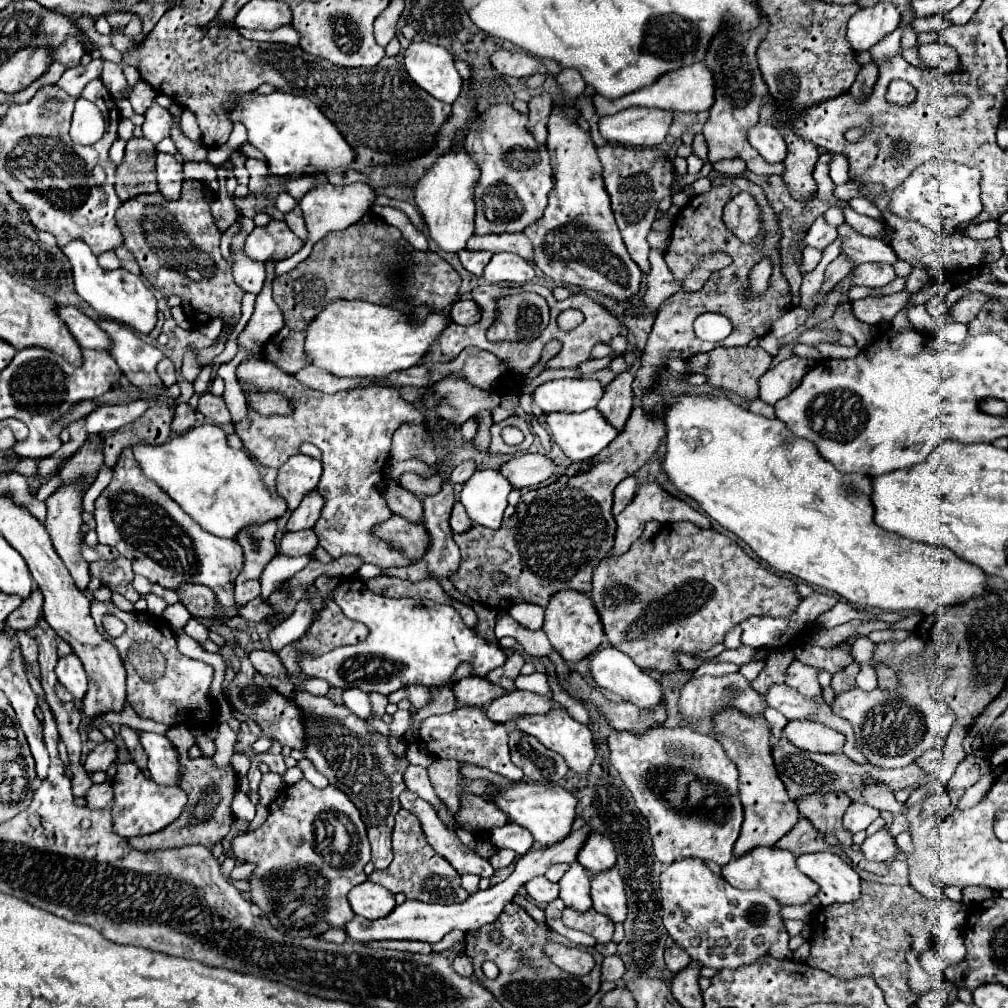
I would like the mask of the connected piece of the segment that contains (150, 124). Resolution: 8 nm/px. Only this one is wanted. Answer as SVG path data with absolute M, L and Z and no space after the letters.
M156 100L144 112L144 118L146 118L144 120L144 138L148 138L152 144L158 144L166 136L170 136L170 128L174 124L174 118Z

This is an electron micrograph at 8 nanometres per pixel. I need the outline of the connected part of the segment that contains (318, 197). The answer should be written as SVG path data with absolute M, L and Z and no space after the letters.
M356 182L356 184L348 184L348 186L334 186L334 184L318 184L316 188L308 190L298 206L304 214L304 220L306 220L306 228L310 232L310 238L308 242L314 244L316 240L320 240L322 236L330 234L330 232L338 232L338 230L344 230L348 228L350 224L358 222L366 210L370 210L372 206L372 200L374 200L376 192L364 184L364 182Z

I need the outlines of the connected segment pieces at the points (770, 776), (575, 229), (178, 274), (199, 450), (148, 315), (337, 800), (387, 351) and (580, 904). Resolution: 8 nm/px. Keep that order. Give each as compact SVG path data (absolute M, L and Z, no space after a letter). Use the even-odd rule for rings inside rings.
M738 710L718 712L714 714L712 722L714 722L714 736L718 738L718 742L724 746L726 754L730 756L730 760L740 770L738 796L744 808L744 822L742 822L740 838L736 840L736 846L734 846L734 856L742 856L756 846L774 846L778 838L786 836L786 832L790 832L798 824L800 814L776 774L776 768L770 756L772 740L770 740L770 730L766 728L768 724L764 716L750 718Z
M560 104L552 108L548 120L548 152L552 156L552 168L554 168L554 188L548 194L550 200L544 210L544 216L524 230L524 234L530 238L534 246L534 264L548 278L562 282L564 286L584 286L602 292L606 296L614 296L616 300L630 298L640 288L642 270L638 268L638 264L634 264L634 260L630 260L630 254L626 252L626 246L618 232L612 214L610 194L606 192L602 180L602 164L598 160L596 144L592 142L590 134L578 126L578 122L568 118L564 106Z
M184 180L178 200L166 200L160 192L138 194L118 208L116 220L142 276L164 296L174 294L182 298L182 310L188 322L208 324L221 314L224 322L236 324L241 317L245 292L234 282L232 258L224 260L220 254L222 232L210 214L212 196L216 194L204 182Z
M216 424L194 426L164 444L142 442L132 452L144 476L154 480L210 534L234 538L246 524L280 518L286 512L286 502L264 486L256 466L242 450L226 444L226 434Z
M70 240L70 244L64 246L64 256L70 260L72 264L72 272L74 272L74 288L78 292L78 296L90 304L98 314L114 318L126 326L130 326L136 332L148 334L154 324L156 324L156 298L150 292L150 288L144 284L144 280L136 274L130 274L124 268L118 270L104 270L98 264L98 258L92 254L90 246L84 244L84 240Z
M300 780L288 786L280 794L280 800L270 810L266 822L254 832L236 836L230 844L230 850L234 858L238 858L240 862L254 864L254 870L248 878L250 900L260 910L266 912L266 920L278 932L290 938L320 936L330 928L344 928L350 922L350 918L354 918L354 912L346 900L346 894L350 892L352 886L362 884L366 880L364 864L370 860L370 844L366 838L366 826L360 818L358 808L348 800L348 796L342 790L334 786L318 790L306 780ZM334 850L340 854L342 866L330 864L330 856Z
M332 300L306 326L304 352L312 366L328 370L338 378L386 378L394 370L416 366L446 326L440 314L430 314L418 326L412 326L406 318L396 308L372 302Z
M578 862L570 864L570 868L566 870L566 874L558 882L558 886L560 886L560 898L564 900L564 904L568 908L574 908L580 912L592 908L590 874Z

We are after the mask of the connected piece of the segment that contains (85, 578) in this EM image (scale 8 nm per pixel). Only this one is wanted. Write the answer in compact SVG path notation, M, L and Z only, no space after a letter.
M74 480L74 484L64 484L60 486L56 492L52 492L48 498L46 498L46 506L48 506L48 514L46 514L46 530L50 532L52 536L52 542L54 542L54 548L56 548L56 554L62 558L62 562L66 564L66 568L70 570L72 578L74 578L74 584L76 588L84 590L90 582L90 576L88 576L88 562L84 560L82 556L82 514L84 514L84 508L82 508L82 498L86 494L86 490L90 488L88 480Z

